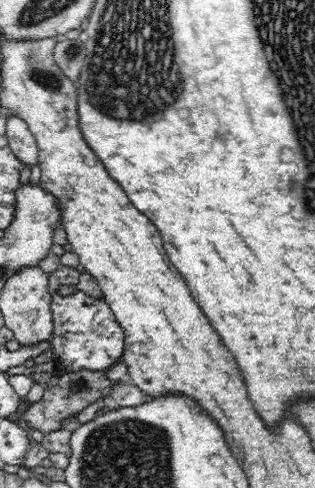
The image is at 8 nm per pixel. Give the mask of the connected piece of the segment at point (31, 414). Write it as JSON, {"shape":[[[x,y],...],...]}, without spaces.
{"shape":[[[82,370],[61,375],[59,384],[46,389],[41,401],[29,404],[27,410],[22,412],[25,421],[31,427],[31,434],[37,437],[57,429],[70,428],[72,430],[77,414],[98,400],[111,397],[111,388],[118,381],[109,379],[106,372]]]}

